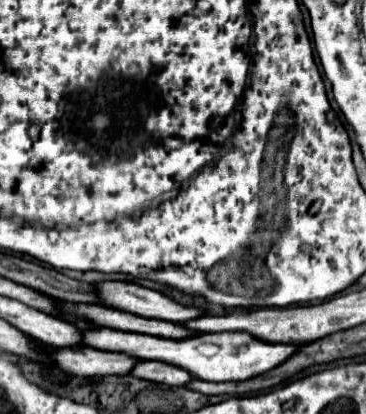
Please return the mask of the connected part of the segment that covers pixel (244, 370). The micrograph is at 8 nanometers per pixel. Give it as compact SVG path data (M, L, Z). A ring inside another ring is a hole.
M92 329L84 331L84 345L100 349L100 351L114 351L114 353L126 353L140 359L156 359L164 363L178 365L186 369L188 373L196 375L204 381L238 381L248 379L250 375L260 375L262 371L270 371L270 367L278 367L282 359L290 359L290 351L294 347L278 347L278 343L262 343L260 339L254 339L254 335L246 335L244 331L228 331L222 335L196 335L182 341L164 339L164 337L150 337L140 333L126 333L116 329Z

